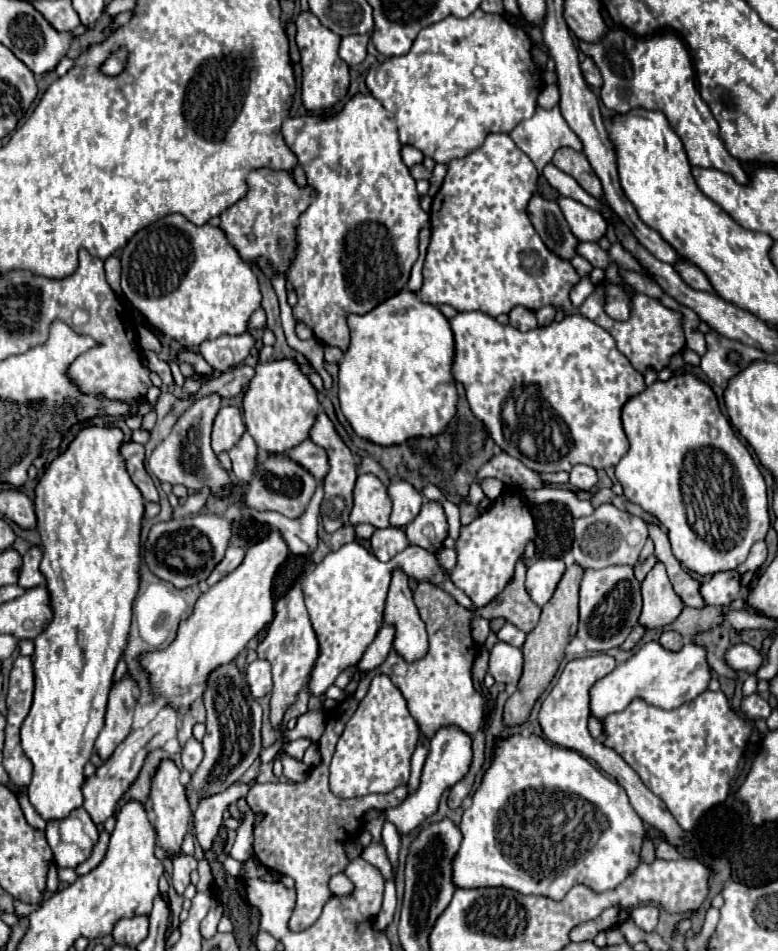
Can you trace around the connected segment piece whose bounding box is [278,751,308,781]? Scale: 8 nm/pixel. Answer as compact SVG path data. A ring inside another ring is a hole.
M278 751L278 757L280 757L282 765L284 765L284 775L286 775L290 781L300 781L300 777L306 777L308 767L306 767L302 761L286 755L284 751Z

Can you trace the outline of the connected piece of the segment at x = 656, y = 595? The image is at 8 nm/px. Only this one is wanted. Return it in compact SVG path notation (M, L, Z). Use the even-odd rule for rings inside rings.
M658 563L642 581L642 599L644 607L640 625L644 629L664 629L672 621L676 621L684 607L682 599L672 589L662 563Z

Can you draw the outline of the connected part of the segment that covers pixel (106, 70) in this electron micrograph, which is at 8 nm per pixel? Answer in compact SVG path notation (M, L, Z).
M120 47L118 51L108 55L108 59L100 65L100 71L104 75L108 75L108 77L116 77L116 75L120 75L124 71L126 63L128 63L128 51L124 47Z

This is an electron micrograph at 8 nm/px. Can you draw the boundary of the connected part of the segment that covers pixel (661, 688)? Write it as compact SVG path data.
M650 641L642 645L628 661L620 663L612 673L598 679L590 687L590 715L604 721L608 715L624 711L636 697L660 709L676 709L682 703L696 699L708 687L708 681L710 667L704 659L704 647L686 643L680 651L672 653L660 647L660 643Z

